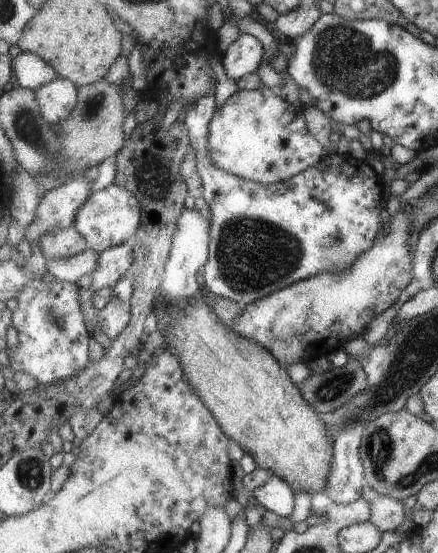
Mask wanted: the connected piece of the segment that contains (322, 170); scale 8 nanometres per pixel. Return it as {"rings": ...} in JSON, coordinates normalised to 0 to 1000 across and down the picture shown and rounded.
{"rings":[[[486,166],[450,181],[429,201],[427,215],[422,215],[425,224],[432,228],[434,246],[438,248],[438,264],[445,268],[441,275],[447,280],[445,288],[450,289],[454,316],[466,335],[466,356],[479,371],[484,385],[479,470],[463,486],[463,495],[470,503],[470,530],[491,530],[498,537],[518,541],[521,546],[532,544],[537,552],[559,553],[705,501],[726,499],[742,492],[785,492],[792,485],[804,485],[833,456],[852,450],[861,430],[868,427],[868,418],[877,414],[877,403],[870,400],[870,382],[879,382],[884,363],[879,362],[879,335],[872,316],[856,309],[852,300],[847,300],[847,293],[833,295],[833,291],[820,291],[820,288],[801,282],[799,277],[772,278],[756,275],[731,297],[708,302],[701,309],[676,316],[660,327],[637,329],[635,333],[598,333],[566,325],[498,300],[479,277],[479,230],[498,195],[495,172]]]}

